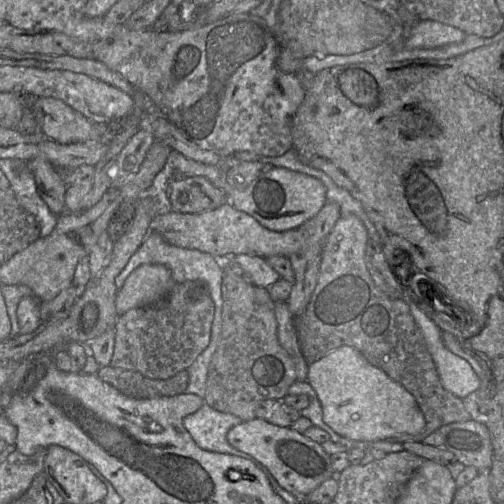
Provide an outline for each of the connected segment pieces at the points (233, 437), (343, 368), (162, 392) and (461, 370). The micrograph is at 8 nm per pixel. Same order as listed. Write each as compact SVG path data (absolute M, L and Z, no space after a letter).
M253 419L232 427L227 441L237 450L250 455L254 463L261 464L284 490L297 496L306 496L325 480L336 476L330 455L318 444L294 431L279 427L264 419Z
M341 346L309 364L307 381L320 401L323 421L354 442L385 441L402 434L419 434L425 428L423 413L413 395L350 346Z
M101 367L97 376L112 385L121 393L136 399L171 397L186 393L189 385L189 373L184 370L165 380L145 377L139 372L116 368Z
M407 298L407 303L434 361L442 386L461 400L478 390L481 380L471 365L445 347L442 330L414 301Z

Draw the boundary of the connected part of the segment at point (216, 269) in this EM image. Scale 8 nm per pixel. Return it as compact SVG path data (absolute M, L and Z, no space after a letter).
M151 231L139 249L129 259L124 269L115 278L115 286L118 290L120 290L128 276L138 267L144 264L165 265L170 269L172 277L176 283L192 280L201 280L206 282L209 286L211 297L215 303L215 315L211 329L211 340L209 343L209 345L213 345L212 351L215 353L222 328L222 280L224 274L224 264L221 260L223 259L218 259L209 253L205 253L196 249L187 249L171 245L166 242L159 233Z

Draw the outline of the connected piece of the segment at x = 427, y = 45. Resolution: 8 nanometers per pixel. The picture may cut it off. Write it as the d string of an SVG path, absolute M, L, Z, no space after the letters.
M420 20L405 39L408 49L434 49L461 42L466 34L460 29L432 20Z

